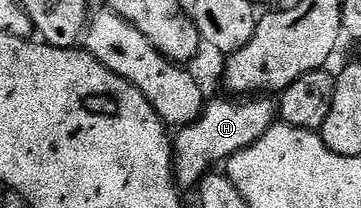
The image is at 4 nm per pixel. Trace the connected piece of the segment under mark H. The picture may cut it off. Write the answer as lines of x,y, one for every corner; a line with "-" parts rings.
223,95
217,101
209,100
204,106
204,112
200,114
199,119
189,125
179,126
172,137
172,171
176,175
176,184
181,190
195,190
199,186
200,180
204,174
209,172
219,163
227,162
228,158
234,156
238,151
258,143
270,127
277,124
278,105
271,96
268,95
249,95
243,99
233,99
231,96

